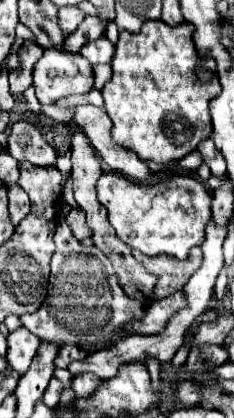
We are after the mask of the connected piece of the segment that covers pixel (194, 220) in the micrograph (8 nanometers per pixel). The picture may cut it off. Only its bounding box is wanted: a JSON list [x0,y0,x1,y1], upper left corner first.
[96,174,212,260]

